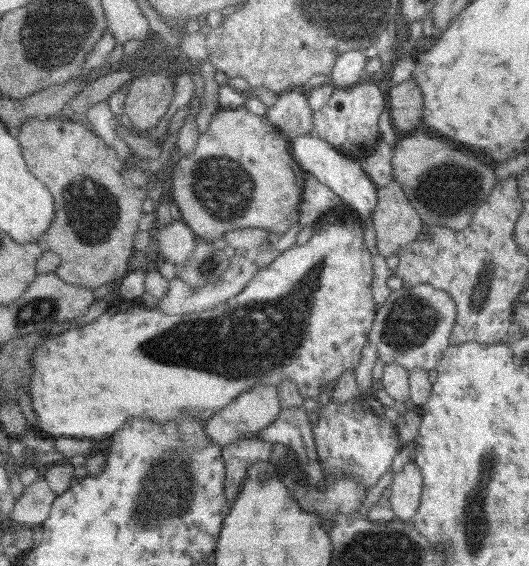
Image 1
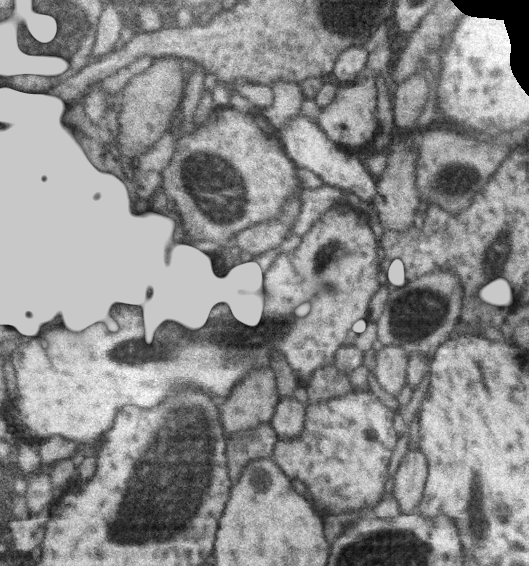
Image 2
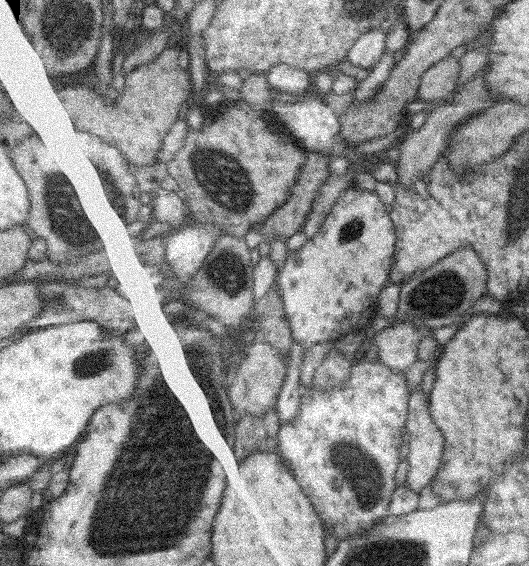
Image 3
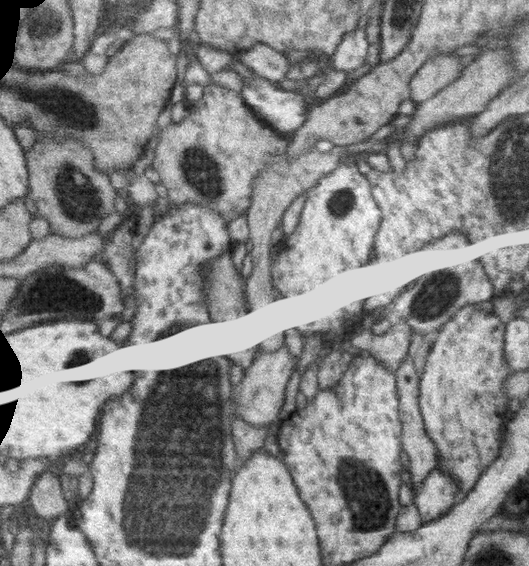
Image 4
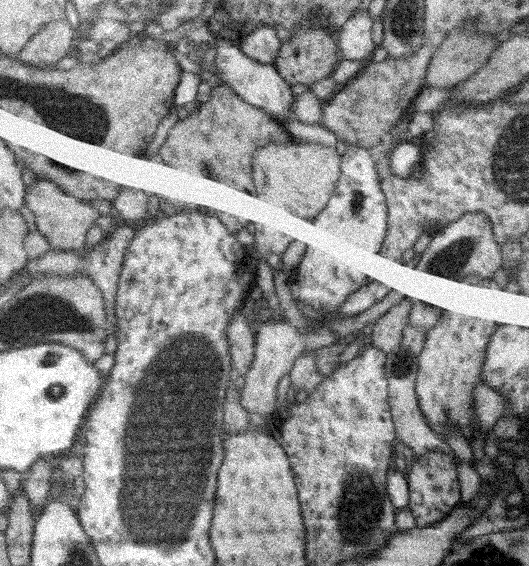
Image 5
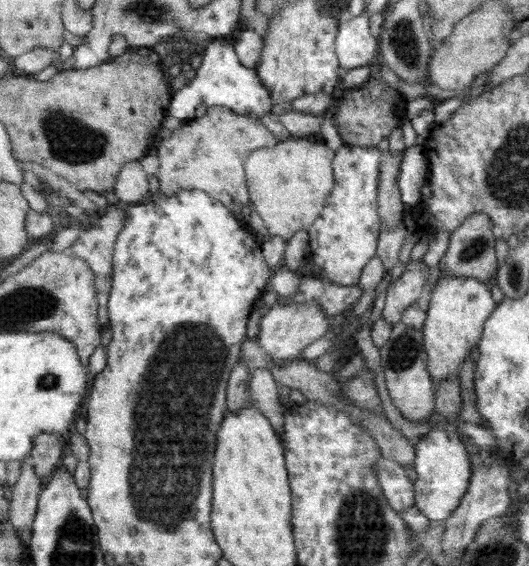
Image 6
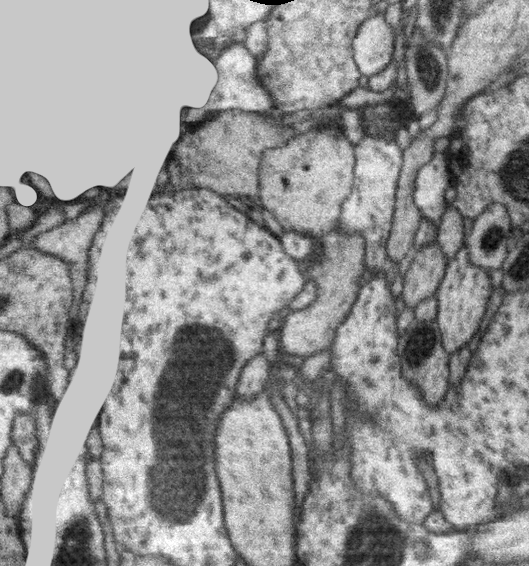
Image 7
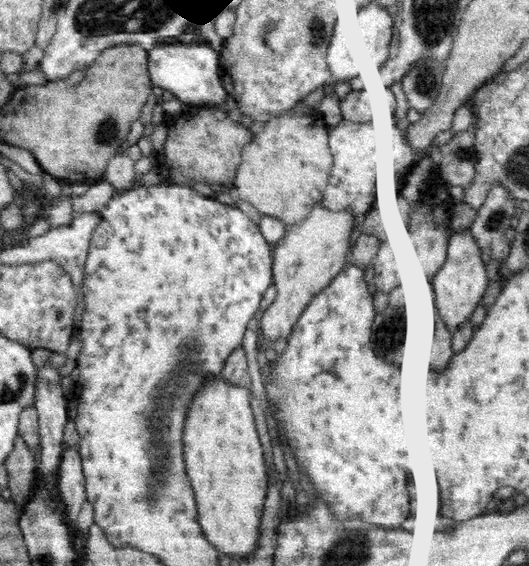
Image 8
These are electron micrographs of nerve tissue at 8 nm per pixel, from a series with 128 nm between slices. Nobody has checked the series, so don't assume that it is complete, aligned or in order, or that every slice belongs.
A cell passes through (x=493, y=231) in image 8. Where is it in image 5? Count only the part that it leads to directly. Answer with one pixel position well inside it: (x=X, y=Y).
(x=465, y=247)

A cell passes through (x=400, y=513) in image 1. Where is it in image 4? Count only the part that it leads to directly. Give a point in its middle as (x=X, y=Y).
(x=422, y=455)

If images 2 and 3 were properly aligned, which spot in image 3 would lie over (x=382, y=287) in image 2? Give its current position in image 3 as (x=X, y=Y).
(x=394, y=280)

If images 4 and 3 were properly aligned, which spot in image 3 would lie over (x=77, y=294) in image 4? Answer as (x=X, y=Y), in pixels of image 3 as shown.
(x=71, y=305)

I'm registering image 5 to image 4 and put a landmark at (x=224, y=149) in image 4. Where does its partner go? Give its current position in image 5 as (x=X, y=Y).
(x=232, y=149)

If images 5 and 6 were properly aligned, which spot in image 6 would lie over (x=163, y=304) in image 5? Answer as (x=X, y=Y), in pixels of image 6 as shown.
(x=167, y=293)

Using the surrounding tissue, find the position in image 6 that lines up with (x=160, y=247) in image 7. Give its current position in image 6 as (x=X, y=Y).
(x=152, y=245)

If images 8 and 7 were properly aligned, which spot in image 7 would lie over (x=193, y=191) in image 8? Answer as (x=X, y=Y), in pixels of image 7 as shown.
(x=210, y=192)

